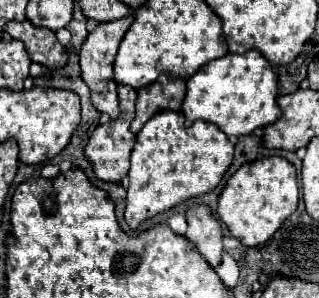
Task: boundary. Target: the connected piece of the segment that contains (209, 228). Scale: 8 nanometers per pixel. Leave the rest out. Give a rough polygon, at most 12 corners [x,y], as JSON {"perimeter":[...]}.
{"perimeter":[[206,205],[186,213],[188,241],[218,267],[222,227]]}

